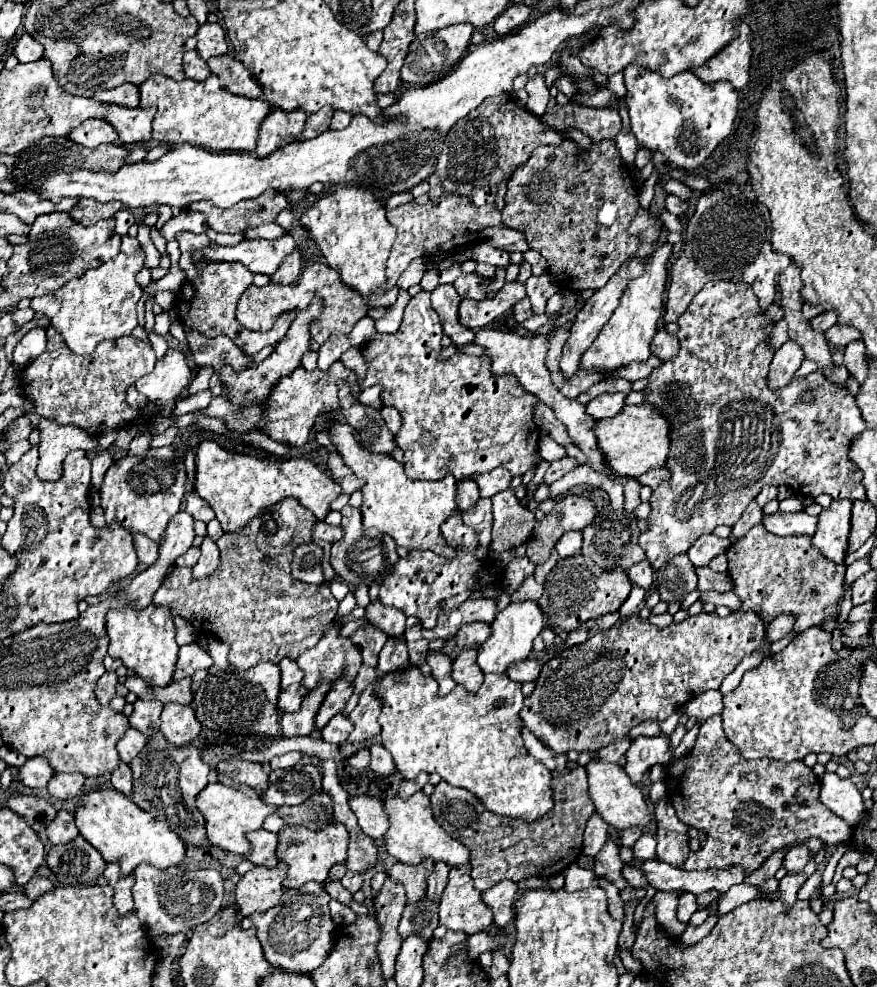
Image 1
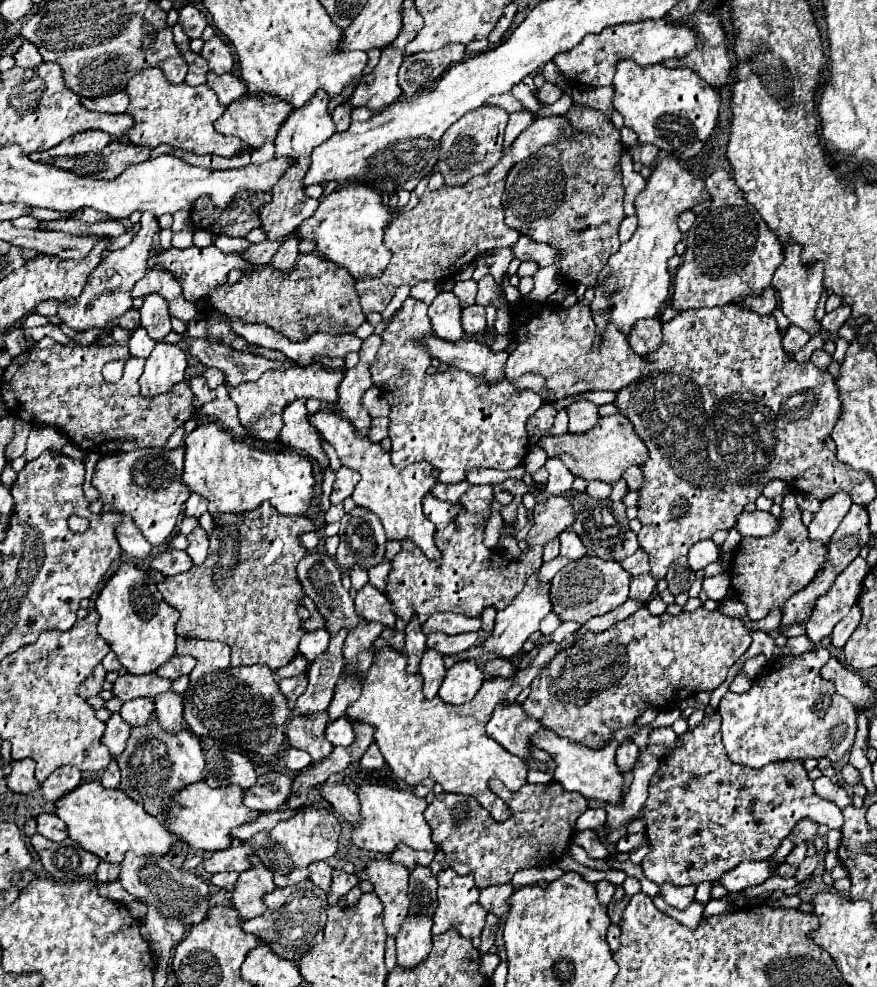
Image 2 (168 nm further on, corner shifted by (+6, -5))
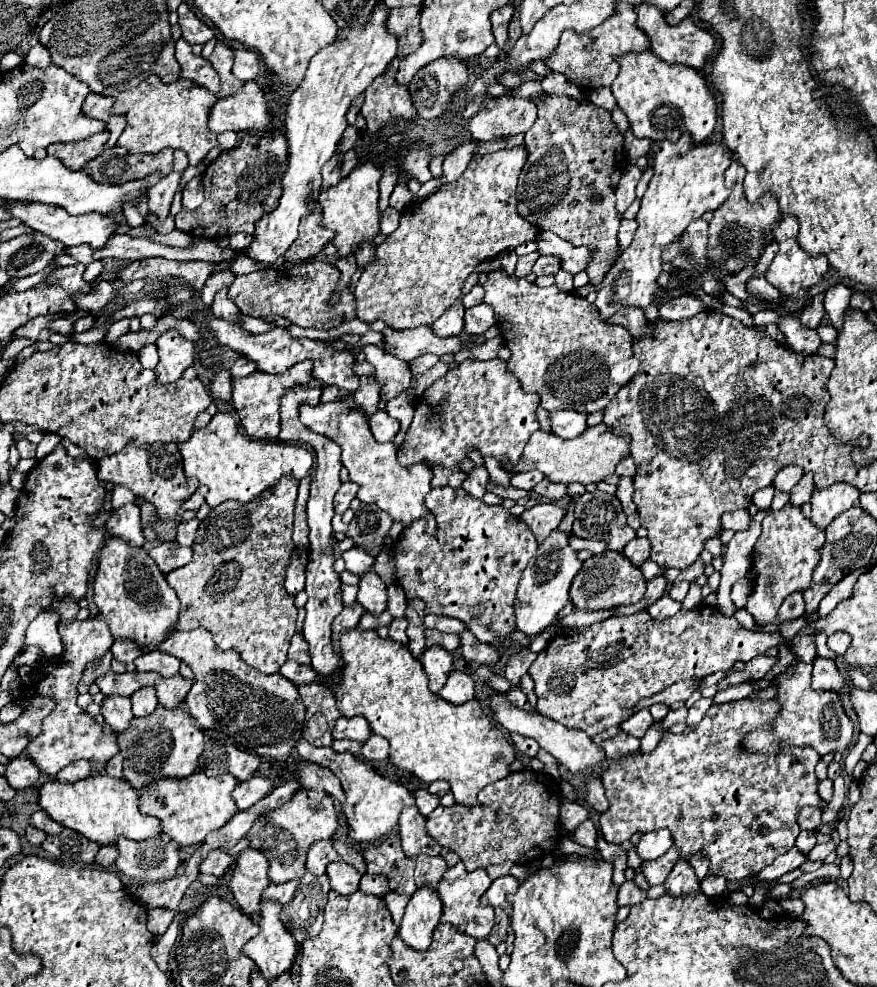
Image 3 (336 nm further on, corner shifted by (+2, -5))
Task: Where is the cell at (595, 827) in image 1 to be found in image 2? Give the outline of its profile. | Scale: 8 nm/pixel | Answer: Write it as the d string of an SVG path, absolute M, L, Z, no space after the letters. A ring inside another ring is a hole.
M587 809L579 819L577 819L577 831L585 829L597 829L605 825L605 809Z

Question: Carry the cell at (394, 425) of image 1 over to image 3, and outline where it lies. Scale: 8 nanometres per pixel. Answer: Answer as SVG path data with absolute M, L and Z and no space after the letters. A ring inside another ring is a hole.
M377 411L373 413L373 417L369 417L369 425L371 425L371 433L377 441L387 443L393 441L395 435L399 433L399 421L389 417L385 411Z

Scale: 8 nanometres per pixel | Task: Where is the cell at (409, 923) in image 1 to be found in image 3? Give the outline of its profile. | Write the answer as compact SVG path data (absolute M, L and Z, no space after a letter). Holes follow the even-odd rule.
M419 855L417 867L415 867L415 883L417 883L417 887L429 885L435 889L435 885L439 883L439 879L445 871L447 871L447 863L441 857Z

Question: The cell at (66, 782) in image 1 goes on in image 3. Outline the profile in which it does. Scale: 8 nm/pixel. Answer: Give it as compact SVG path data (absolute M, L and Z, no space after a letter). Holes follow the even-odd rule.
M75 761L71 765L67 765L65 769L61 769L61 773L57 773L57 781L79 781L89 777L89 761Z

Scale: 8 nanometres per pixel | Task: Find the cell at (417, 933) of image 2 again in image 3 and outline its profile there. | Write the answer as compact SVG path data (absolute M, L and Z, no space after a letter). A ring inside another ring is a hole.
M421 887L415 891L411 901L405 907L405 915L399 927L401 939L417 949L425 951L431 945L433 929L441 919L441 897L433 887Z

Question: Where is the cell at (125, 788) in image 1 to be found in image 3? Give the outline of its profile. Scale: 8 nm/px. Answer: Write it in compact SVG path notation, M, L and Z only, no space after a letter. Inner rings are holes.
M115 755L113 759L109 759L105 771L107 771L107 775L111 775L111 777L121 777L121 775L123 775L123 757L121 757L121 755Z

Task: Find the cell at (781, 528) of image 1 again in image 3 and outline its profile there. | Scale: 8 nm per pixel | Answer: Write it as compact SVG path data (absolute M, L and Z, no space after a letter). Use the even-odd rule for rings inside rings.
M737 509L731 513L723 513L721 517L721 527L723 529L733 529L733 531L743 531L751 523L751 515L745 509Z

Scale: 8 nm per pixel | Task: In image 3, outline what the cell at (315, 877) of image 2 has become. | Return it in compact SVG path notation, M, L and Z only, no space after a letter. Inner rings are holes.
M315 841L315 845L309 847L309 853L307 853L307 869L315 875L323 875L325 867L331 861L339 861L339 859L341 855L333 849L331 841Z

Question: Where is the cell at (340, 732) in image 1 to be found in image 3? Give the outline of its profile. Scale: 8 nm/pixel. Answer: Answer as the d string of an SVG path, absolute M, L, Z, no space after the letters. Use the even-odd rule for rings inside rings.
M339 717L337 725L333 729L335 739L355 739L359 743L365 743L371 737L371 727L365 721L365 717Z

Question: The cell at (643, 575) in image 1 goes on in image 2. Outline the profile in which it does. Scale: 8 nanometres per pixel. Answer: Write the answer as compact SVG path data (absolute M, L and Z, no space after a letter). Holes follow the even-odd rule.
M639 549L635 555L627 557L621 565L633 577L639 577L639 575L647 575L649 573L649 559L647 559L647 553L643 549Z

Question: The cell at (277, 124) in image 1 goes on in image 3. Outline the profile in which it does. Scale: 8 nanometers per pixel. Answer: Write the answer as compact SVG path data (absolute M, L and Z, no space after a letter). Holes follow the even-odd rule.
M249 81L237 93L217 99L209 113L209 129L213 133L245 133L265 131L271 125L271 113L263 87Z

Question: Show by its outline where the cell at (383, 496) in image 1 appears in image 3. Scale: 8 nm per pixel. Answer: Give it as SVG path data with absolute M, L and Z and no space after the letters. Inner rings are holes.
M337 399L331 403L319 403L315 407L301 405L299 421L315 433L321 433L341 447L343 467L349 471L349 479L359 485L357 497L363 503L375 503L391 515L393 521L409 525L415 519L427 519L427 533L435 535L435 517L425 509L423 499L431 489L433 471L429 465L403 467L397 461L393 443L379 443L369 431L369 417L357 409L351 399Z

